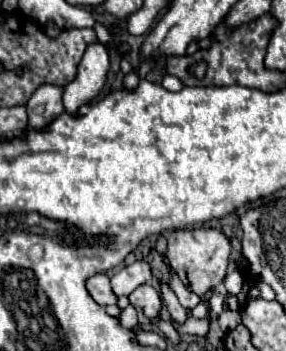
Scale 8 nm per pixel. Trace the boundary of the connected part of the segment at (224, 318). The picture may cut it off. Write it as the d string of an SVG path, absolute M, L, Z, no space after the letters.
M224 310L218 318L218 324L220 324L220 330L222 332L230 332L234 330L238 324L240 324L240 312L230 312L230 310Z

